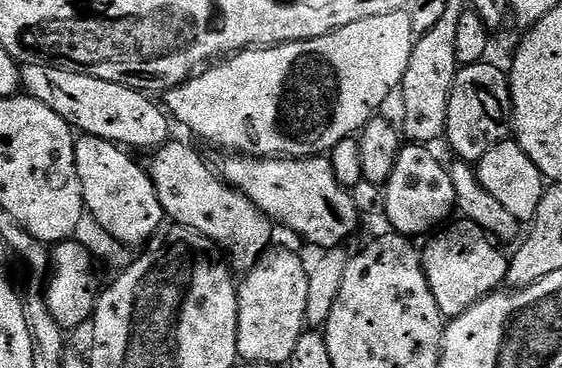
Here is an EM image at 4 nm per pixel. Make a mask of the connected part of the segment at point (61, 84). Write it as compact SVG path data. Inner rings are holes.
M24 64L20 67L20 72L24 93L30 98L39 100L39 104L47 104L51 112L59 112L59 116L63 116L63 120L67 120L67 124L82 135L90 134L133 152L138 152L137 150L153 152L170 141L170 115L160 105L157 107L149 99L152 97L148 93L132 90L123 84L111 84L111 80L99 80L95 76L87 76L63 68L51 68L47 64Z

